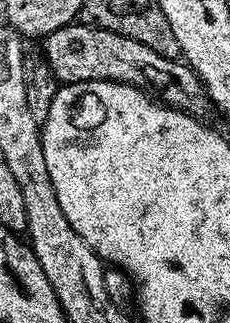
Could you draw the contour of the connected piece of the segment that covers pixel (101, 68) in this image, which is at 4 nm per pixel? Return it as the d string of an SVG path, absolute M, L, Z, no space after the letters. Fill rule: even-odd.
M72 23L61 29L55 30L44 38L43 61L58 82L67 85L80 85L83 80L91 80L92 77L117 77L129 82L129 65L135 65L135 73L131 79L141 77L141 48L145 45L135 39L127 39L115 31L103 31L95 29L91 25Z

